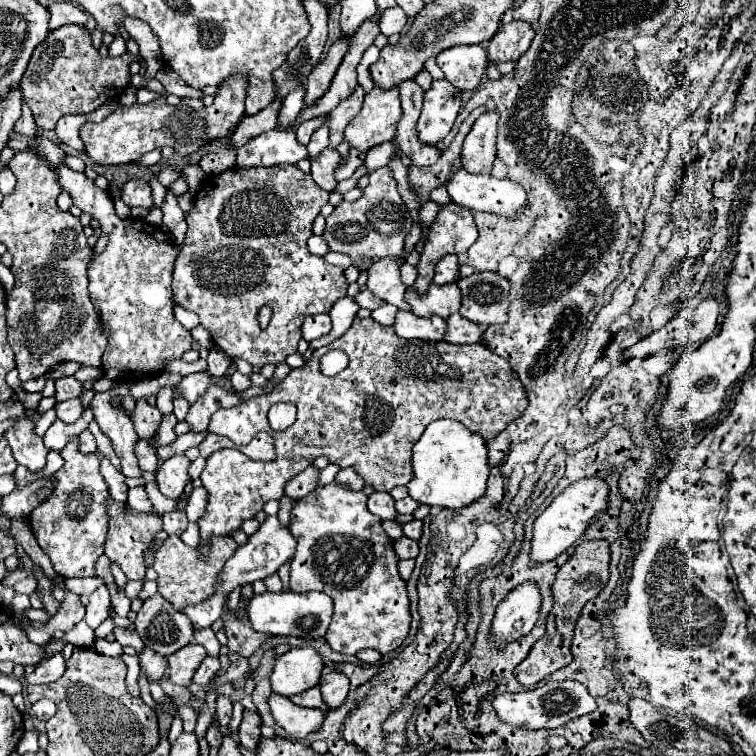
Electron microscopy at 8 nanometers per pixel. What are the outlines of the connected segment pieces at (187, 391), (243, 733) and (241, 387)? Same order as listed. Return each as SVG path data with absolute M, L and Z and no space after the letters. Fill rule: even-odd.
M198 372L198 374L190 374L186 376L176 388L178 388L178 394L188 402L188 404L194 404L206 390L208 386L212 386L214 380L208 372Z
M244 710L244 720L238 728L238 742L246 750L256 750L260 742L260 716L256 712Z
M234 372L234 374L230 376L230 382L232 382L232 388L234 388L236 394L240 394L240 392L244 392L244 390L248 390L248 388L252 386L250 378L248 378L248 376L242 376L240 372Z

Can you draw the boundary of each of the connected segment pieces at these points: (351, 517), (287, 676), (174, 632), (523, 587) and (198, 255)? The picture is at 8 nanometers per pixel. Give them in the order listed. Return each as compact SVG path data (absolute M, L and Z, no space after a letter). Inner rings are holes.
M330 482L298 500L292 508L290 522L290 530L298 540L296 556L290 562L290 588L294 592L326 592L334 600L334 616L324 638L334 652L350 656L366 648L374 648L382 654L394 652L406 640L412 622L406 582L398 574L398 558L394 556L394 540L384 532L382 520L368 512L366 500L368 496L364 492L354 492L346 484Z
M292 648L282 656L276 656L272 670L272 690L282 696L294 696L306 688L318 686L322 678L324 660L314 648Z
M160 594L144 600L134 626L142 642L162 656L170 656L182 646L194 642L190 620L184 612L172 608Z
M532 580L516 586L508 596L498 604L492 636L496 644L506 644L516 638L526 636L540 614L540 588Z
M280 164L280 166L272 166L272 168L230 168L218 176L208 176L202 184L202 188L198 190L196 198L194 198L194 208L186 214L186 222L188 222L188 232L186 232L186 238L184 238L184 244L180 248L180 254L176 258L176 264L174 264L174 280L172 280L172 290L174 290L174 302L180 304L182 308L186 310L192 310L194 314L198 314L200 318L200 324L210 332L214 344L218 348L222 348L230 358L242 358L242 360L248 360L252 366L264 366L264 364L278 364L278 362L284 362L286 356L294 354L296 348L298 348L298 340L302 338L302 320L306 316L314 316L314 314L322 314L322 312L328 312L330 306L346 296L346 290L348 290L348 282L346 282L346 276L344 276L344 268L342 266L332 266L328 264L326 260L322 260L320 256L314 256L308 252L306 248L306 240L312 236L312 222L314 218L320 214L320 208L324 204L328 204L328 192L322 190L312 174L304 174L302 170L298 168L292 168L290 164ZM260 306L270 306L274 310L272 314L272 320L270 320L270 326L268 330L262 330L258 326L258 320L256 320L256 314L258 314L258 308Z

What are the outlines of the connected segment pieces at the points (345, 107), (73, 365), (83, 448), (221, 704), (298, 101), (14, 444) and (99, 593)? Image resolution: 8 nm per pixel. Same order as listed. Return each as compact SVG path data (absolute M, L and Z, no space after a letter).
M356 86L354 94L348 96L346 100L342 100L332 112L330 112L330 148L338 148L340 142L344 142L342 138L342 128L346 128L346 124L360 112L362 108L362 100L364 100L364 90L360 86Z
M62 362L62 364L58 364L56 368L52 368L48 374L46 374L46 378L62 378L62 376L68 376L68 374L74 374L74 372L78 372L80 370L80 362Z
M84 430L80 436L80 452L98 452L96 450L96 440L90 430Z
M218 696L218 702L216 702L216 720L218 720L220 728L226 730L226 726L232 720L232 700L230 700L230 696Z
M300 82L298 88L294 88L294 90L284 98L282 110L280 110L280 116L278 116L278 122L282 124L282 128L288 126L288 122L292 122L292 120L298 116L300 108L304 106L304 96L306 96L306 88L304 88L304 84Z
M18 418L18 424L6 432L8 444L12 448L14 460L20 466L26 466L32 474L44 470L48 448L44 446L42 438L34 434L34 424L28 418Z
M102 586L90 596L90 602L86 606L84 620L92 630L96 630L108 618L108 606L110 606L110 592L106 586Z

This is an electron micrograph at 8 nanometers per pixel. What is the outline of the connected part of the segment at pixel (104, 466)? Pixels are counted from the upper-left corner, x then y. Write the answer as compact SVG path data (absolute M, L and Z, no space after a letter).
M100 456L100 474L104 476L104 480L106 480L106 484L108 484L108 492L114 494L114 500L126 502L128 486L124 484L124 476L122 476L122 472L116 470L104 456Z

